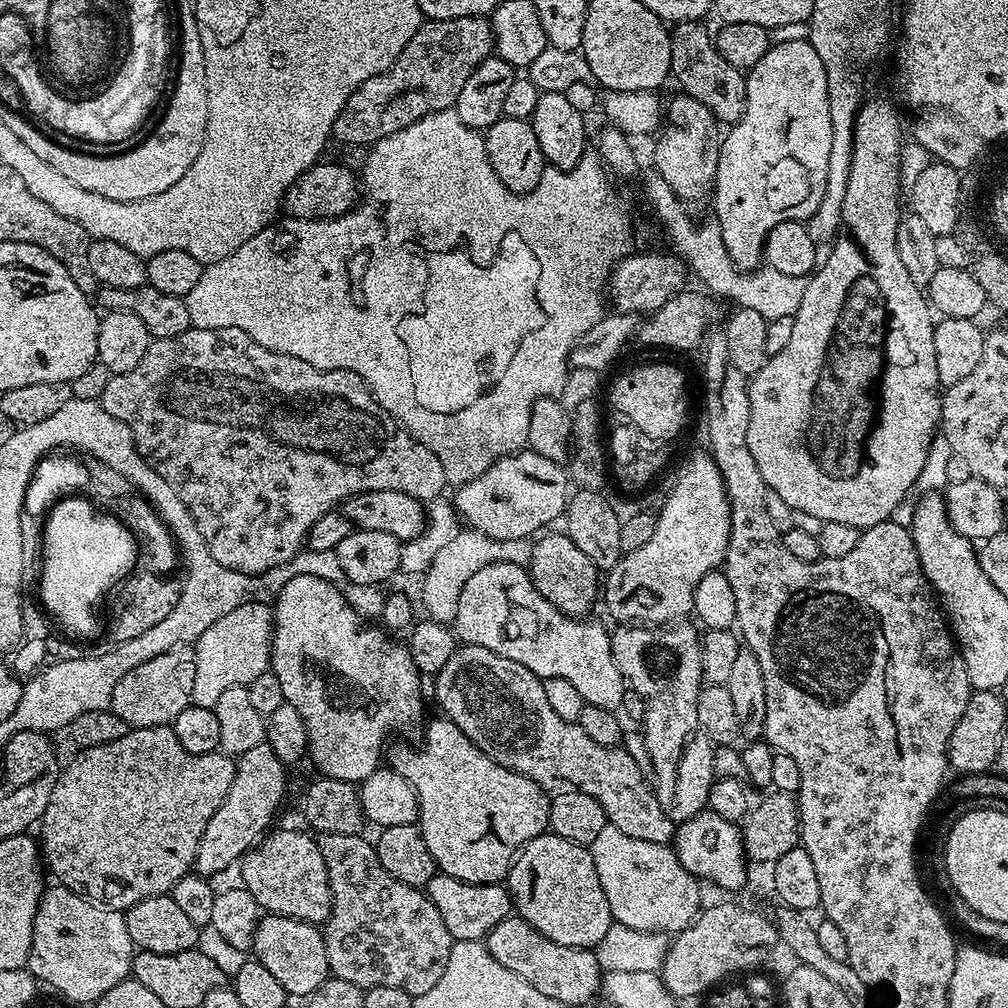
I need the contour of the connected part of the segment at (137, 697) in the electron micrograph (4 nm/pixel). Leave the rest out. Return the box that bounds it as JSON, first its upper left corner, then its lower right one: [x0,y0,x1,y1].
[111,645,196,728]

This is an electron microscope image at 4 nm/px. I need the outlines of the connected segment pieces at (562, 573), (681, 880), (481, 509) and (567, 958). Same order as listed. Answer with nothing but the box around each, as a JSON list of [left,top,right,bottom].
[[530,530,602,618],[590,823,701,934],[454,450,570,540],[486,914,602,1006]]

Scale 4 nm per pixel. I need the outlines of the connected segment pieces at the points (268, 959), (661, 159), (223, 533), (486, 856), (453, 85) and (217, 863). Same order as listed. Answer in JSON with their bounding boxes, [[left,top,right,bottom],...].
[[252,915,330,998],[652,94,722,202],[99,327,449,577],[390,718,549,884],[332,16,493,146],[195,742,288,878]]

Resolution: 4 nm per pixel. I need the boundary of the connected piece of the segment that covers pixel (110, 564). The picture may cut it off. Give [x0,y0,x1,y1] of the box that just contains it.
[40,497,138,639]

